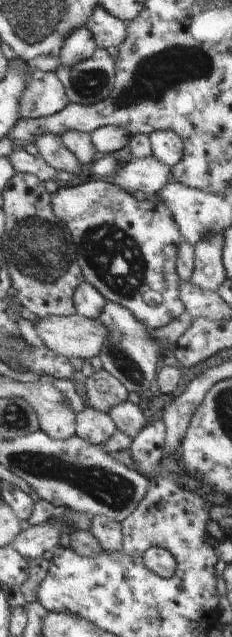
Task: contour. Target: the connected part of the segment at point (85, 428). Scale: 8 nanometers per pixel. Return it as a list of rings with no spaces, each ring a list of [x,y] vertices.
[[[85,407],[85,411],[77,413],[77,437],[83,437],[97,447],[105,447],[115,429],[117,423],[109,413],[101,413],[91,407]]]

